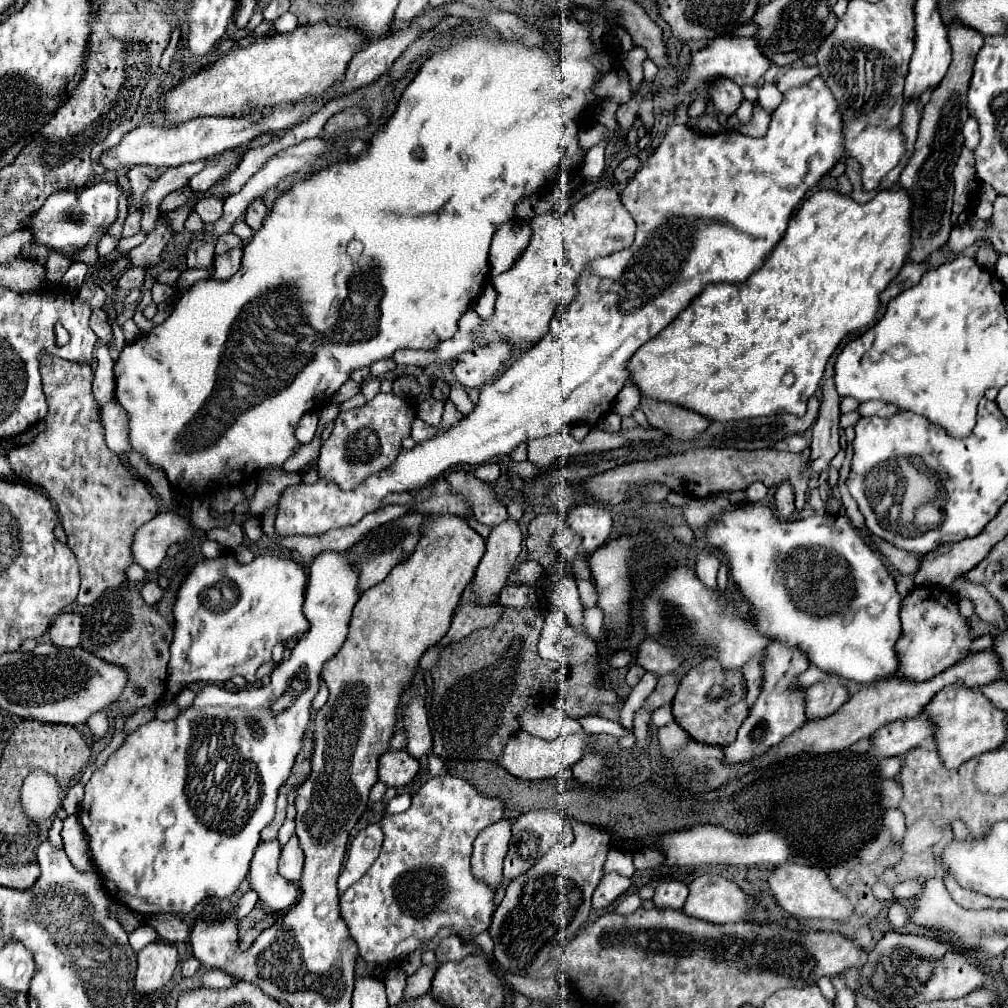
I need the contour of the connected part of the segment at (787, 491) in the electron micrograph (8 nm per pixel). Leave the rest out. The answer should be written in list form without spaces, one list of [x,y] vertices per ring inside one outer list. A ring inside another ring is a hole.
[[[783,480],[775,490],[775,504],[777,504],[777,516],[783,520],[789,520],[795,512],[795,496],[789,480]]]

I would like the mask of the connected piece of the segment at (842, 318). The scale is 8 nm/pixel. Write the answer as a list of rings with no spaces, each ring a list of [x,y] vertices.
[[[821,190],[821,192],[811,194],[801,204],[799,212],[795,212],[789,218],[783,238],[777,242],[777,246],[773,248],[769,258],[763,262],[763,266],[759,270],[755,270],[743,284],[723,282],[723,284],[707,286],[701,292],[701,296],[697,296],[689,304],[689,308],[683,310],[673,320],[671,326],[667,326],[659,336],[655,336],[651,342],[647,342],[643,348],[639,348],[639,352],[635,352],[635,356],[627,362],[629,380],[639,388],[639,392],[643,396],[661,400],[661,402],[671,402],[681,408],[689,408],[689,410],[705,416],[707,420],[727,422],[727,420],[769,416],[769,414],[779,414],[779,412],[791,412],[791,414],[803,416],[803,412],[807,410],[807,400],[817,392],[819,382],[825,372],[825,364],[831,358],[831,354],[835,352],[835,348],[841,344],[841,340],[849,332],[857,332],[861,328],[867,328],[871,322],[875,322],[879,308],[881,308],[879,294],[893,280],[893,276],[899,272],[899,268],[903,268],[903,264],[905,264],[905,260],[907,260],[907,208],[911,208],[911,202],[907,200],[907,192],[899,192],[899,190],[883,190],[865,204],[857,204],[853,198],[843,196],[839,192],[831,192],[831,190]]]

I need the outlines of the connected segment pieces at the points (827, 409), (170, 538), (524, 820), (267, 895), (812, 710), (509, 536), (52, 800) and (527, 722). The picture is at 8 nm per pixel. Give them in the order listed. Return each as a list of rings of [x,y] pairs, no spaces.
[[[833,378],[823,380],[821,384],[821,408],[819,418],[813,424],[813,438],[811,438],[811,476],[819,474],[823,468],[829,466],[833,456],[841,450],[839,448],[839,402],[837,388]]]
[[[159,512],[153,520],[143,524],[133,538],[131,554],[135,564],[153,572],[161,566],[169,544],[183,542],[191,536],[191,524],[175,512]]]
[[[535,810],[535,812],[527,812],[527,814],[519,816],[513,822],[509,852],[505,856],[505,868],[503,868],[505,880],[513,880],[513,878],[521,876],[523,872],[527,872],[551,846],[555,846],[561,840],[565,842],[565,846],[569,846],[575,840],[569,816],[565,816],[561,812],[551,812],[551,810]]]
[[[277,840],[261,842],[251,860],[249,882],[251,888],[259,894],[259,900],[273,912],[285,910],[299,898],[299,890],[293,882],[287,882],[277,872],[277,860],[281,846]]]
[[[827,674],[825,680],[807,688],[807,720],[831,716],[849,698],[849,690],[843,678],[837,674]]]
[[[507,520],[489,532],[487,552],[473,578],[475,604],[491,604],[491,600],[499,598],[521,552],[521,540],[521,530],[515,520]]]
[[[31,772],[21,788],[21,804],[27,818],[35,820],[37,824],[51,818],[59,810],[67,788],[69,786],[55,784],[55,780],[51,780],[51,776],[45,772]]]
[[[553,706],[529,708],[521,716],[521,730],[531,732],[539,738],[557,738],[565,734],[575,734],[579,730],[579,722]]]

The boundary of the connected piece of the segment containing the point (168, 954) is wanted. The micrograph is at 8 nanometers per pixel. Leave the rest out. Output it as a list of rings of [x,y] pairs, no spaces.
[[[169,942],[147,944],[137,954],[137,974],[135,990],[141,994],[151,994],[163,988],[177,966],[177,948]]]

